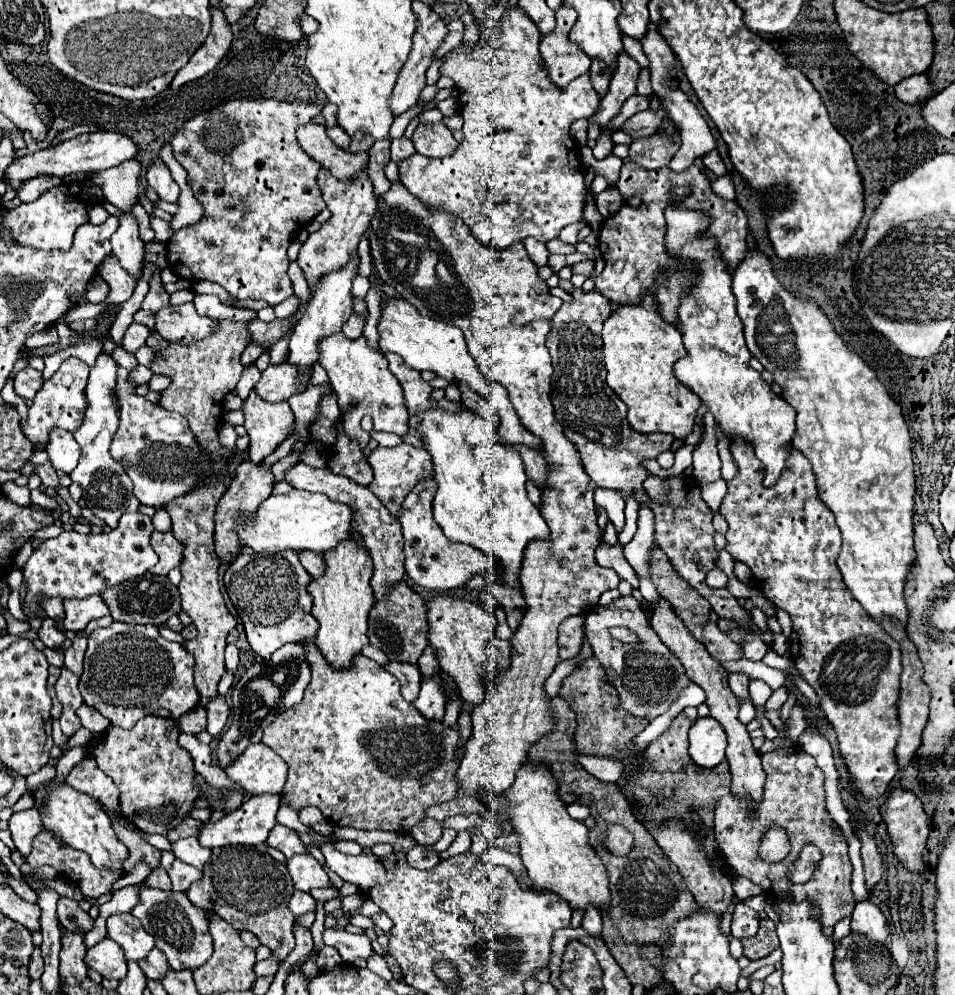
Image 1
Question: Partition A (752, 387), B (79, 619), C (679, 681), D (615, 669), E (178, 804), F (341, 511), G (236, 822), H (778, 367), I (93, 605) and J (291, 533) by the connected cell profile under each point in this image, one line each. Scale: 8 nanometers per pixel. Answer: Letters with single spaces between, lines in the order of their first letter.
A
B I
C D
E
F J
G
H

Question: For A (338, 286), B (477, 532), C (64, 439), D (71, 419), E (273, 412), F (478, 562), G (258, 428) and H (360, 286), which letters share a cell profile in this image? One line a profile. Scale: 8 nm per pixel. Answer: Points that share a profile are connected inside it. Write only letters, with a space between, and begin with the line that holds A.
A
B
C
D
E G
F
H

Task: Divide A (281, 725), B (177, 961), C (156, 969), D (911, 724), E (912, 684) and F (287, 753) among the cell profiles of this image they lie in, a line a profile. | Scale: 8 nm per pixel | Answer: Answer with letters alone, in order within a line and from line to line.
A F
B
C
D E

